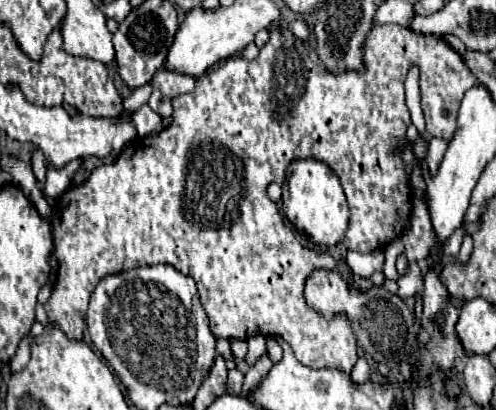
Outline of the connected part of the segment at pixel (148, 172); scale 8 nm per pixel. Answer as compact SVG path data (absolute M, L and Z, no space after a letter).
M375 25L367 37L367 51L365 51L365 71L363 73L355 73L355 71L347 71L341 75L333 75L327 73L323 69L323 65L319 63L315 49L307 43L297 39L291 31L287 29L273 29L271 31L271 39L269 43L261 49L259 57L253 61L247 61L243 57L231 57L227 61L223 61L221 65L217 65L217 69L209 69L205 71L199 79L197 85L191 93L183 93L179 97L173 99L173 123L163 129L157 135L149 135L149 137L137 137L133 143L129 143L123 153L119 155L119 159L111 165L103 165L93 169L93 173L89 175L89 179L83 185L73 185L67 189L65 195L61 195L55 201L55 211L51 213L51 229L53 229L53 245L55 245L55 257L59 261L59 273L57 273L57 283L51 291L51 297L45 305L45 311L49 315L51 323L57 323L65 335L73 341L81 341L83 339L83 329L85 329L85 313L87 313L87 303L89 297L95 289L95 285L111 275L111 273L121 273L121 271L129 271L133 267L145 267L145 265L161 265L161 263L169 263L175 269L179 269L185 275L191 275L199 287L199 299L201 305L209 317L209 325L211 331L217 339L247 339L259 333L261 335L281 335L293 355L297 357L299 363L311 367L311 369L319 369L319 367L337 367L343 371L351 371L359 359L357 355L357 341L355 341L355 333L351 329L351 323L347 321L347 317L343 317L341 313L337 317L323 317L321 313L317 313L315 309L311 309L303 297L303 285L307 281L307 277L315 271L315 269L335 269L337 271L337 263L333 257L327 257L327 251L319 251L319 249L303 249L301 243L297 241L295 233L283 223L283 217L277 211L277 205L271 205L271 201L267 199L267 185L273 181L285 181L285 173L287 167L297 161L297 159L317 159L327 163L337 177L341 179L341 185L345 189L347 201L349 201L349 211L351 211L351 221L349 221L349 229L347 229L347 237L345 237L345 245L349 249L355 249L359 253L371 253L377 249L383 249L389 241L397 239L403 235L403 231L409 227L409 219L411 219L411 211L413 211L413 203L411 203L411 181L409 175L405 171L405 163L401 159L405 145L405 131L409 127L409 109L405 105L405 77L409 73L409 69L415 65L419 69L419 89L421 89L421 107L423 107L423 115L425 115L425 123L427 123L427 131L431 137L439 137L449 141L455 133L455 123L457 123L457 109L461 103L461 97L467 89L471 89L471 85L479 85L479 79L475 83L475 75L471 73L471 69L467 67L465 59L443 39L443 37L435 37L435 35L423 35L423 33L415 33L407 27L401 25Z

